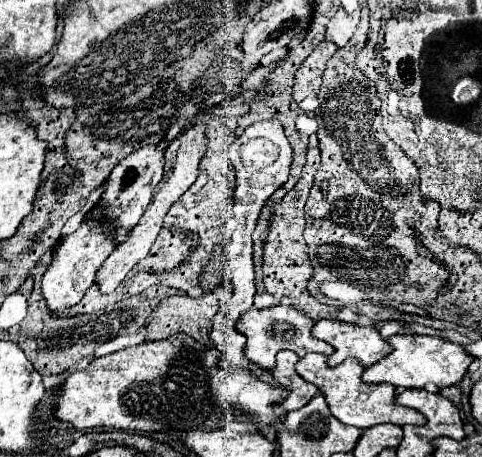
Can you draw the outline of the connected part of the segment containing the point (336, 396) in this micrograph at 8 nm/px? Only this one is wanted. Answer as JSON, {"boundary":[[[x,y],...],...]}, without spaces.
{"boundary":[[[306,354],[304,358],[298,360],[296,372],[304,380],[318,386],[318,390],[326,396],[330,412],[342,424],[350,424],[350,426],[364,430],[364,428],[370,428],[370,426],[376,426],[376,424],[382,424],[382,422],[390,422],[390,424],[396,424],[396,426],[406,426],[406,424],[422,426],[426,422],[426,418],[420,412],[394,404],[396,388],[392,384],[366,384],[366,382],[362,382],[364,368],[354,358],[348,358],[348,362],[336,366],[336,368],[328,368],[326,356]]]}

